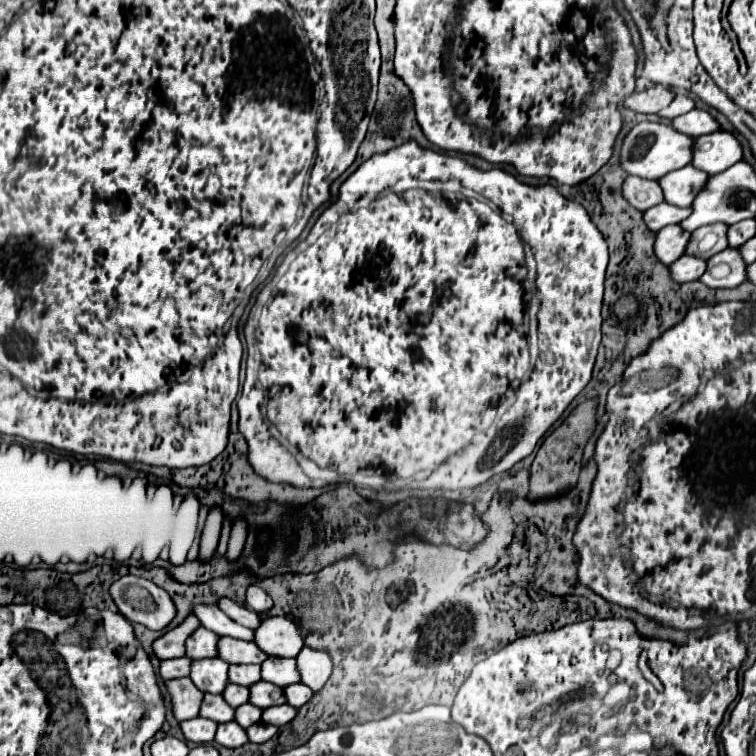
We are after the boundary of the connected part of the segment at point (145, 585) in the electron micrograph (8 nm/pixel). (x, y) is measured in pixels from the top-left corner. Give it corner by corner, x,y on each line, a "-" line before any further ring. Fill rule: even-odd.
124,575
112,583
110,595
120,613
148,629
164,629
176,615
170,595
148,579

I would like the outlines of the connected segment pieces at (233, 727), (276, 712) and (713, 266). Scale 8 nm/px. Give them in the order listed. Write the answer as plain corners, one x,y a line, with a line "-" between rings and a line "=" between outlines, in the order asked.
228,721
228,723
218,723
214,741
224,747
240,747
248,741
248,737
246,731
236,721
=
288,703
284,705
274,705
274,707
268,707
268,709
262,709
262,721
268,723
268,725
286,725
292,721
292,717
296,717
296,709
=
728,247
708,259
708,269
698,281
706,287
738,287
746,281
746,263
736,249

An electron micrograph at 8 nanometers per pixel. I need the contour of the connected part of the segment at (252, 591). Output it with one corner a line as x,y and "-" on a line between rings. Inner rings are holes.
248,585
248,589
246,589
246,605
252,609
252,611
256,611
256,613
262,613
262,611
268,611
270,607
272,607
272,599
270,599
270,595
262,589
262,587
258,587
258,585

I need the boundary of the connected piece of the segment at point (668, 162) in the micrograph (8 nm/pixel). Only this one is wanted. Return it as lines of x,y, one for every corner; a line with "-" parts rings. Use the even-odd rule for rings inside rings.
638,123
634,125
622,141
620,147
620,167
628,175
638,175
644,179
658,179
674,169
688,165
692,159
692,137
676,131
666,123

